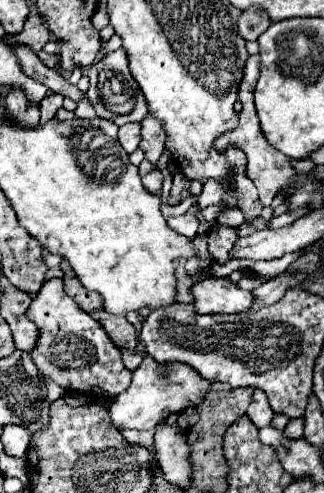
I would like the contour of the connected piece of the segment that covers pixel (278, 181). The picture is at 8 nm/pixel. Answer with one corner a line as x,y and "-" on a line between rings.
259,54
249,56
249,60
245,64
245,76
239,84
239,102
243,104
243,110
239,112
239,126
225,132
223,136
219,136
215,140
215,150
225,152
229,146
235,146
235,148
243,150
245,156
247,156
247,176
255,182
255,186
259,190
261,204
271,206
271,200
275,198
275,194
279,192
279,188
283,188
289,182
289,178
295,174
295,170
293,170
289,158
285,154
277,152
277,148
273,148
261,132
261,124
259,124
257,110
255,110
255,104
253,104
253,88
255,88
257,76
259,76

